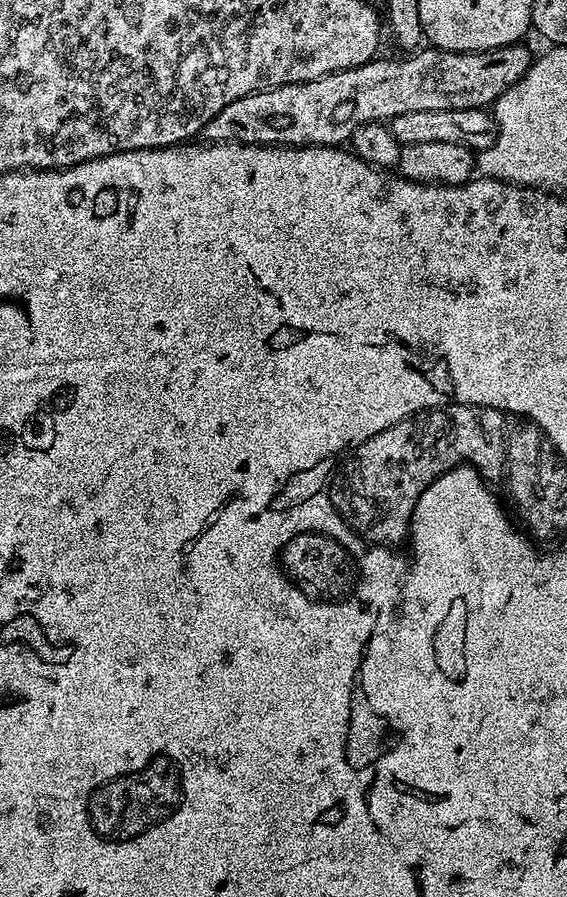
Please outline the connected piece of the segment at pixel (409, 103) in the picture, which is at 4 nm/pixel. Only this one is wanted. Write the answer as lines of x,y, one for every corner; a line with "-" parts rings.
519,43
481,52
443,52
441,48
428,46
417,51
422,70
390,70
390,121
398,114
410,114
410,110
470,110
495,105
496,99
521,80
532,64
534,52
524,47

